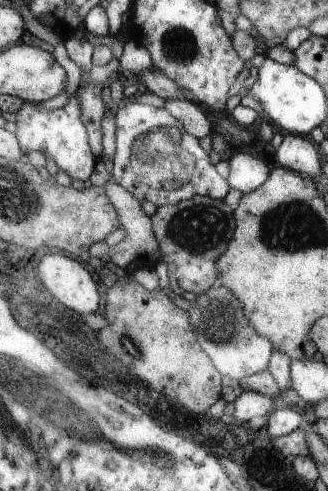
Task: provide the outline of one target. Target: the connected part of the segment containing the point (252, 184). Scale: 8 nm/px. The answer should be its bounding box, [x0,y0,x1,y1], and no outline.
[228,151,270,195]

